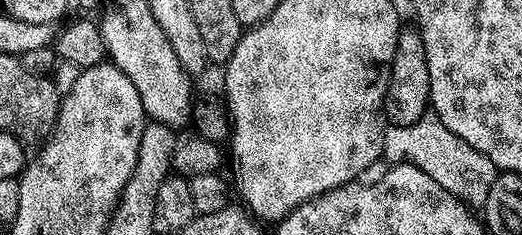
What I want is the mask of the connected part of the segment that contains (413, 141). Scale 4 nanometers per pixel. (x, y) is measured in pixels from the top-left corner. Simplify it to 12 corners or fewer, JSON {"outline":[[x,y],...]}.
{"outline":[[434,115],[391,125],[383,157],[481,207],[495,165]]}

